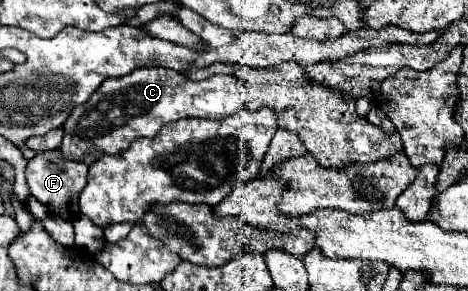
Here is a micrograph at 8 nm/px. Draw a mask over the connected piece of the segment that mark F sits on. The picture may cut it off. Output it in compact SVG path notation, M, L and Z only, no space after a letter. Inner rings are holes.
M59 149L41 151L33 159L27 161L25 175L27 175L29 191L37 197L37 201L41 201L49 209L49 213L59 215L61 219L69 219L69 221L77 219L77 215L79 215L79 211L77 211L79 193L87 183L87 165L85 163L65 159ZM63 209L75 209L75 211L63 211Z

